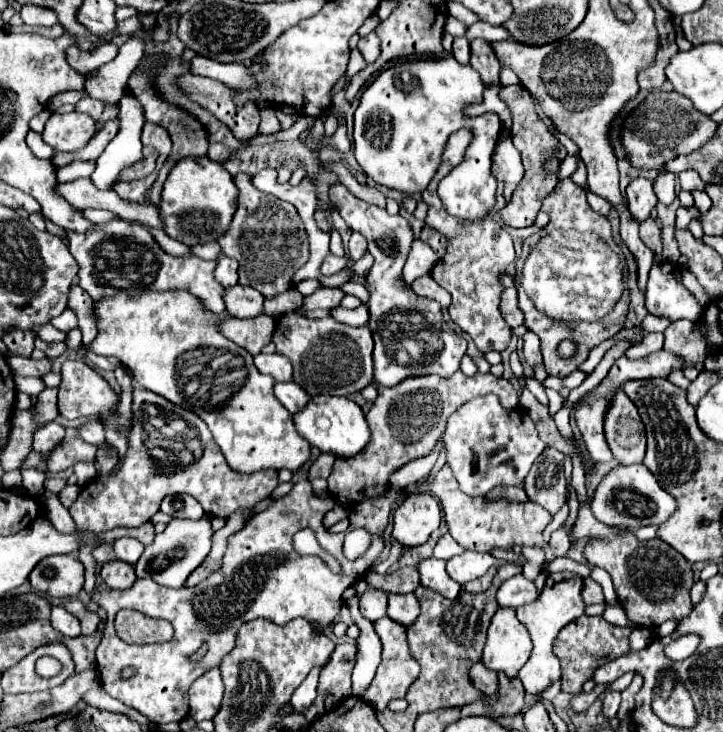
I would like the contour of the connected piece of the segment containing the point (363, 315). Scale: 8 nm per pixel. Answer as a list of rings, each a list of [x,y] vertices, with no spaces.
[[[360,306],[356,310],[346,310],[346,308],[336,308],[336,310],[330,310],[330,316],[338,322],[344,322],[348,326],[360,326],[364,322],[368,322],[368,306]]]

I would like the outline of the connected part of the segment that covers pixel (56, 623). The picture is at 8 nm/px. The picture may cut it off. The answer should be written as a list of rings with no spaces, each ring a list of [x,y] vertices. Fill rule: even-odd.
[[[54,606],[54,608],[52,608],[50,622],[52,622],[52,628],[56,628],[60,634],[64,634],[64,636],[68,636],[68,638],[80,636],[80,622],[76,620],[76,616],[72,616],[72,614],[70,614],[66,608],[62,608],[62,606]]]

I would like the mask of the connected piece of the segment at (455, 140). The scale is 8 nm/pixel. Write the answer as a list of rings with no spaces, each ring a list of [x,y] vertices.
[[[462,128],[450,136],[446,150],[442,154],[442,164],[440,164],[436,176],[430,180],[428,188],[422,192],[422,198],[430,206],[426,224],[434,226],[444,238],[448,238],[446,254],[444,254],[444,258],[440,258],[434,264],[434,268],[430,270],[430,276],[452,294],[452,304],[448,306],[450,318],[466,334],[470,334],[476,348],[484,354],[488,350],[502,352],[512,338],[512,330],[506,324],[506,320],[502,318],[502,312],[498,310],[498,300],[500,300],[500,294],[504,288],[498,282],[498,274],[506,270],[506,266],[516,258],[516,254],[514,254],[514,244],[512,244],[510,234],[490,214],[484,214],[482,218],[474,218],[474,220],[461,219],[452,216],[452,214],[446,214],[446,208],[436,194],[440,180],[454,166],[458,166],[464,160],[464,154],[470,146],[470,140],[472,140],[472,132],[468,128]]]

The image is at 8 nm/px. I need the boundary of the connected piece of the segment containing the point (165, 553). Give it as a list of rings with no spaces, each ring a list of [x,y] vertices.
[[[202,516],[200,520],[170,520],[164,532],[156,534],[154,542],[146,546],[144,554],[140,556],[136,568],[138,578],[152,578],[154,582],[168,586],[168,588],[182,588],[186,578],[192,570],[196,570],[202,560],[208,556],[212,548],[212,522],[210,516]]]

